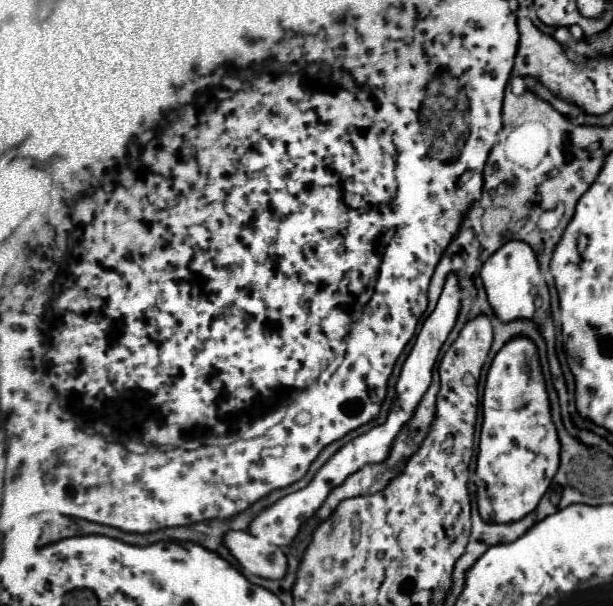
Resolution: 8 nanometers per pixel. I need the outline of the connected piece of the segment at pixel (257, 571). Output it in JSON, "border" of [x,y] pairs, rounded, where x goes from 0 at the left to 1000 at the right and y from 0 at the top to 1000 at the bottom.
{"border":[[[374,876],[367,883],[367,899],[403,946],[432,955],[458,955],[468,942],[468,919],[462,906],[432,896],[403,876]]]}

